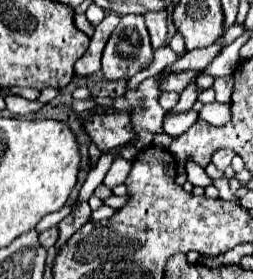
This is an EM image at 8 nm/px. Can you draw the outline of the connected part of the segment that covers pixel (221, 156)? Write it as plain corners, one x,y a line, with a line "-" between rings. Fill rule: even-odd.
218,150
214,156
212,156
212,164
218,168
218,170
226,170
228,166
230,166
230,162
232,162
232,158
236,156
236,152
234,150

